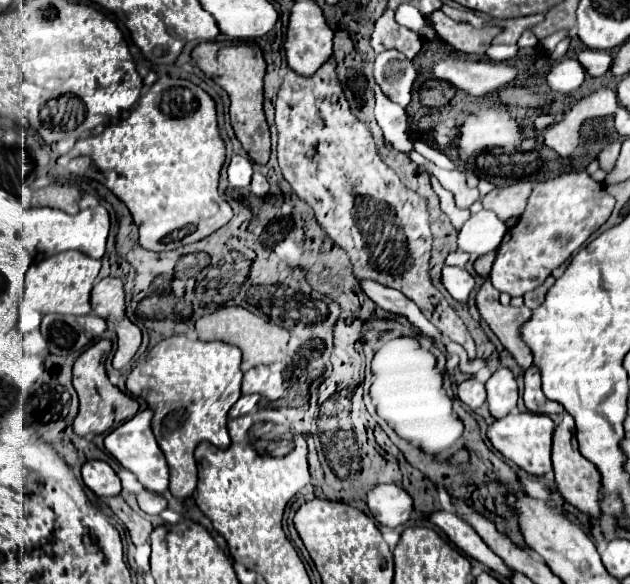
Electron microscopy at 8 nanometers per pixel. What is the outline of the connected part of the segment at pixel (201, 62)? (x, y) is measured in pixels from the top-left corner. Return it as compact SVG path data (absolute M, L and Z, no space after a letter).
M202 42L192 50L192 58L198 68L222 86L232 100L232 128L242 148L256 164L266 164L270 158L270 132L264 118L264 94L262 78L266 74L266 62L256 42L252 44L228 44L228 42Z

